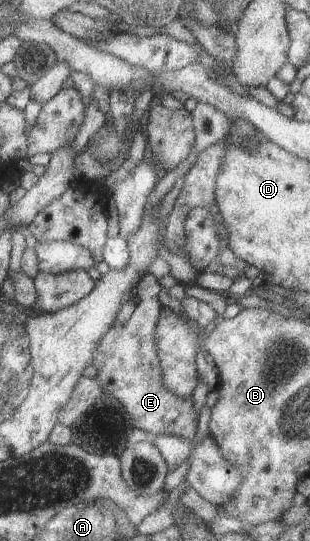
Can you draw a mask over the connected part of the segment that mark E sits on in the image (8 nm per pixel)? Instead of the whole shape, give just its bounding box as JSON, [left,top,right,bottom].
[91,273,198,443]

